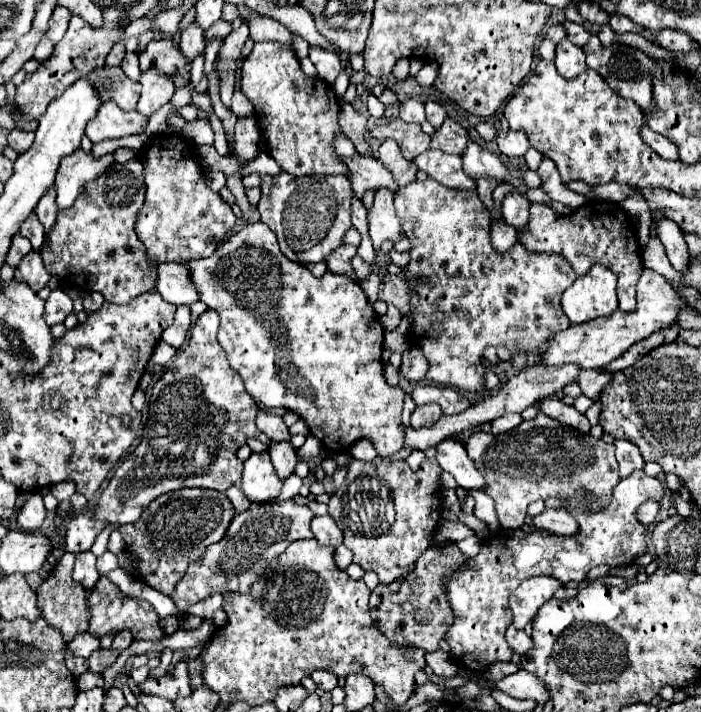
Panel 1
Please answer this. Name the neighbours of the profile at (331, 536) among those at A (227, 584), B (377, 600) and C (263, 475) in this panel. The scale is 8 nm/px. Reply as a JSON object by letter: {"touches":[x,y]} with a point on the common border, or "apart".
{"A":{"touches":[310,528]},"B":"apart","C":"apart"}

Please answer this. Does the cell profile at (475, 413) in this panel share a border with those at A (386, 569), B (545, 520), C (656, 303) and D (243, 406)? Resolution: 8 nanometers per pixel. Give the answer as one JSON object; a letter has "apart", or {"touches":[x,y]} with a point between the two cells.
{"A":{"touches":[395,460]},"B":"apart","C":{"touches":[561,365]},"D":"apart"}

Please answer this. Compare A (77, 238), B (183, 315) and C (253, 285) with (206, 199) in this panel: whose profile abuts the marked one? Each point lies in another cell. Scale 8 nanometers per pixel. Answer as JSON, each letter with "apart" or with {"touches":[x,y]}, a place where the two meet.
{"A":{"touches":[139,211]},"B":"apart","C":{"touches":[210,254]}}

